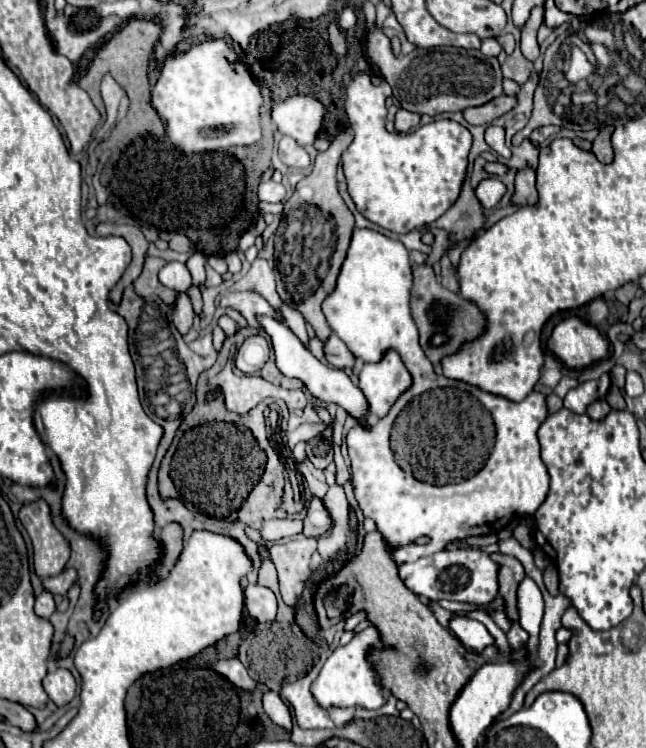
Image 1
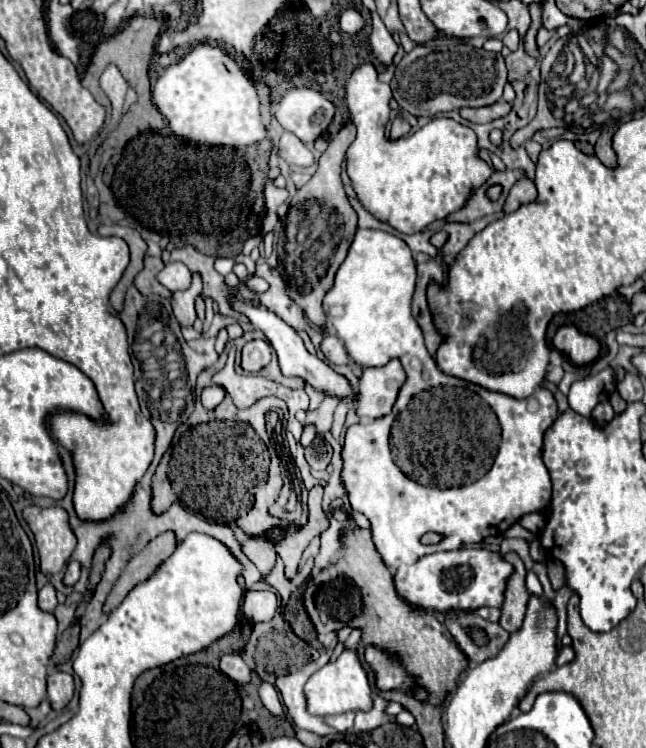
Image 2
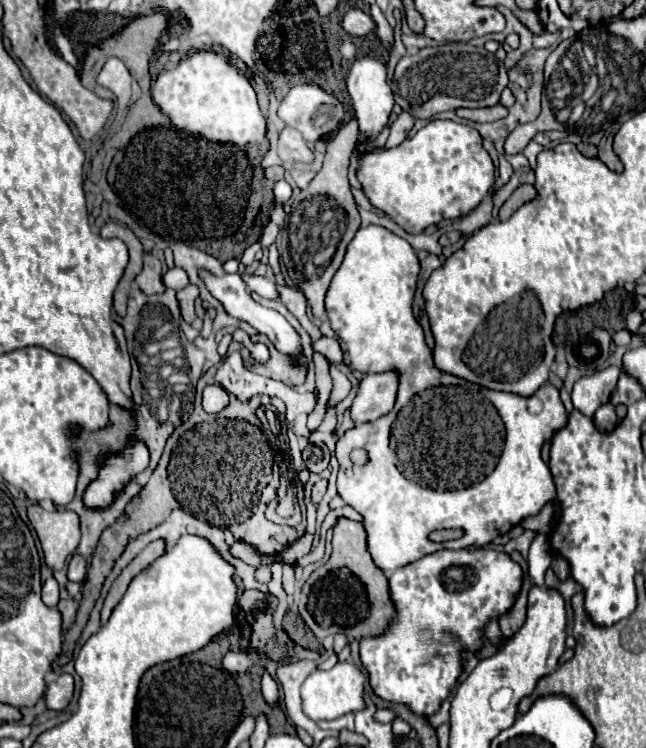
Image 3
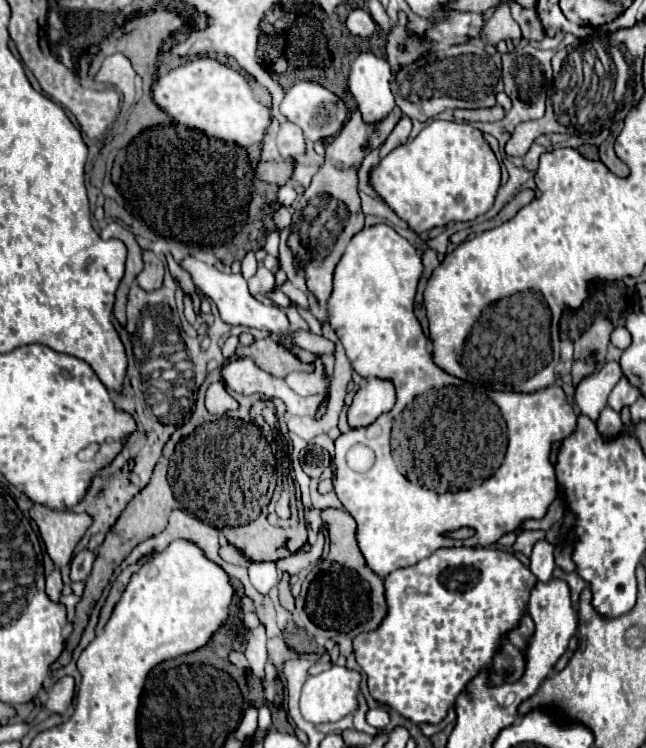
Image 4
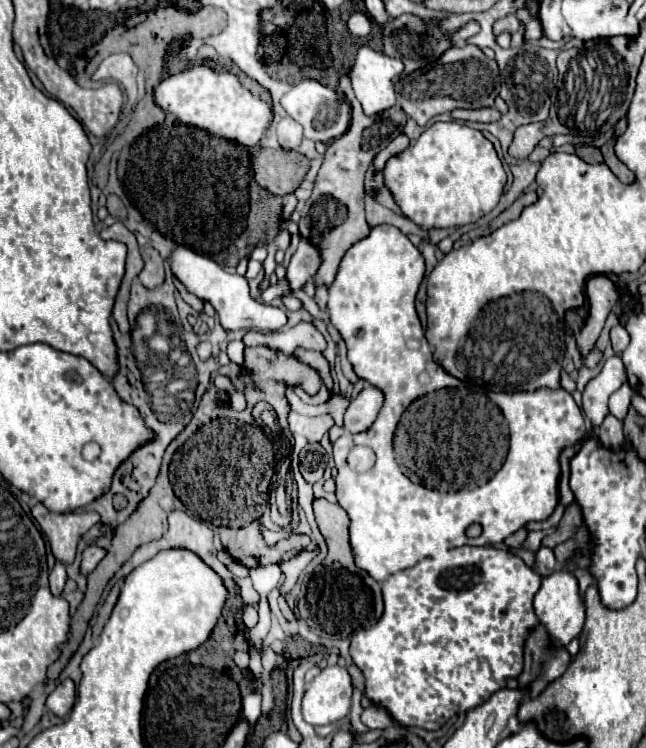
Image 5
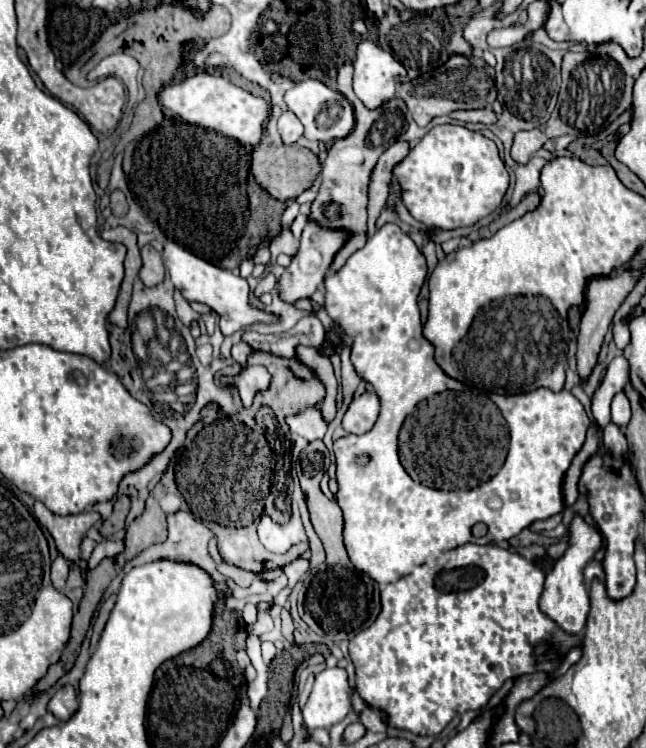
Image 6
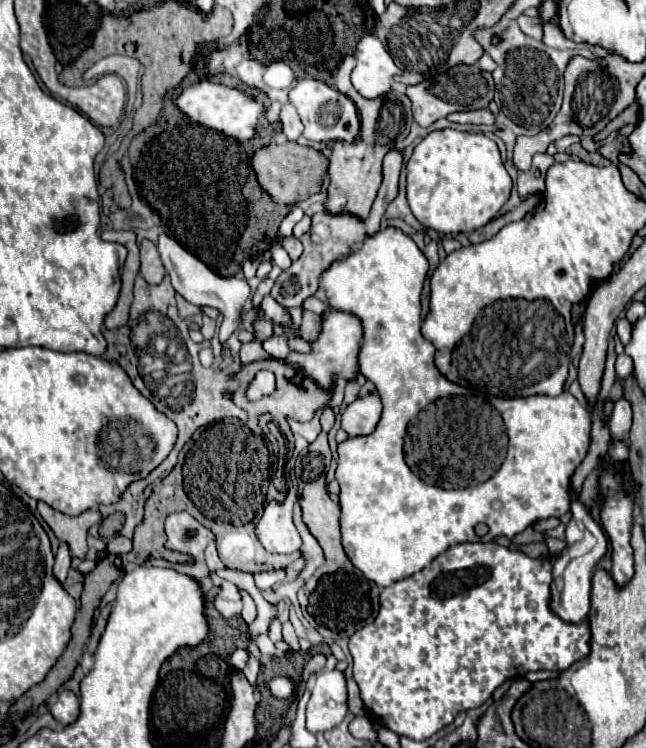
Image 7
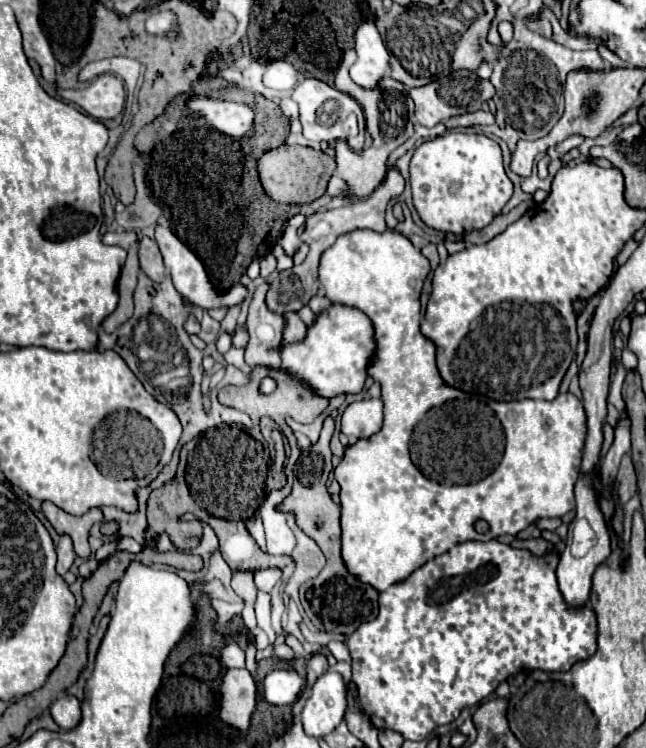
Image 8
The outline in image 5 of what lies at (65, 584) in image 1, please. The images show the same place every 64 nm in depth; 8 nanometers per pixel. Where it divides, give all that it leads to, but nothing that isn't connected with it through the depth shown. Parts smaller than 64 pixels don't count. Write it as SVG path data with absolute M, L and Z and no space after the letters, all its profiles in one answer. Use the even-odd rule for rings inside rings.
M88 546L88 548L82 552L80 572L82 572L84 576L88 576L88 574L96 568L96 564L104 558L104 554L106 554L106 550L104 550L104 548L98 548L98 546Z

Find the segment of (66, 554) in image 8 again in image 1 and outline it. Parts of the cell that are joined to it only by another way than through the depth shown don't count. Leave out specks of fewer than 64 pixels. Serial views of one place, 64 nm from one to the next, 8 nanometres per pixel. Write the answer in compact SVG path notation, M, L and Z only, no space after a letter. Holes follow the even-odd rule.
M42 592L38 598L36 598L36 604L34 604L34 612L36 616L40 618L50 618L54 614L54 598L50 592Z

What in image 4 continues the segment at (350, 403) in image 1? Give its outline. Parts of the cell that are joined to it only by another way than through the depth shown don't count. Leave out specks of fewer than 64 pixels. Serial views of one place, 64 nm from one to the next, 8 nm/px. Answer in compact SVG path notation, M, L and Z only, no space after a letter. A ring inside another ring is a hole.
M186 258L182 262L182 268L186 272L190 272L194 284L206 294L212 298L212 302L218 306L220 310L220 316L224 322L228 324L244 324L244 326L250 326L250 328L256 328L256 330L262 330L262 332L268 332L272 334L278 342L282 342L284 338L284 332L288 332L288 318L286 314L274 306L274 304L262 304L258 302L250 292L248 292L248 284L244 280L242 274L222 274L218 272L214 266L198 260L198 258Z

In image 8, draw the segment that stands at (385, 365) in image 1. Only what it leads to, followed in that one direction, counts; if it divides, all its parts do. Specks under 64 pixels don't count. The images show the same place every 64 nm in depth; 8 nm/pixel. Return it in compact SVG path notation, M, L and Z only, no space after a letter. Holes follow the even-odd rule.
M364 398L352 402L342 414L342 432L348 438L370 438L382 428L382 400Z

